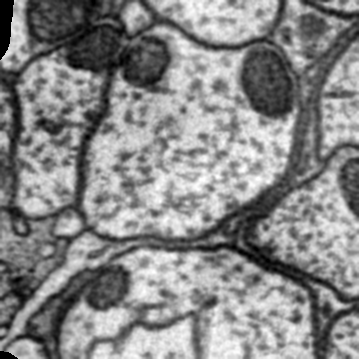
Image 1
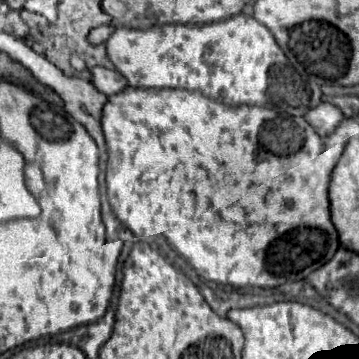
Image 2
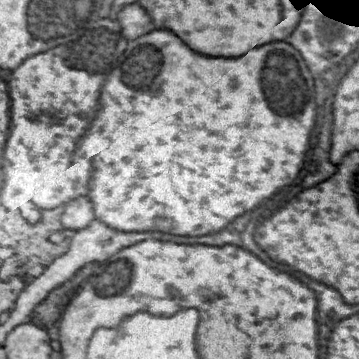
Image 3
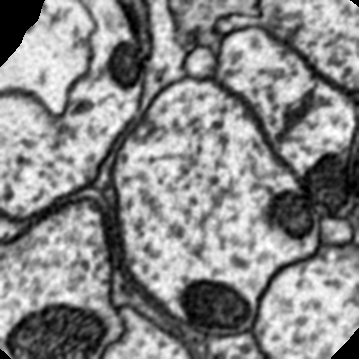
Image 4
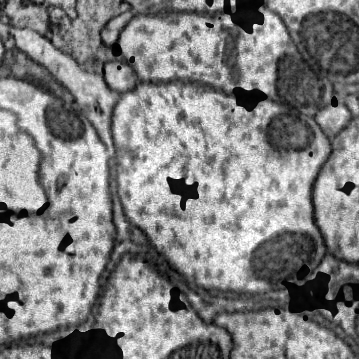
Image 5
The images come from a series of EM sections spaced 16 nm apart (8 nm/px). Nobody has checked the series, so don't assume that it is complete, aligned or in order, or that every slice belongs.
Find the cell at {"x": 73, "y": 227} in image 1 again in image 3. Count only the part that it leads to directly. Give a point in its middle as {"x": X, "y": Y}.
{"x": 78, "y": 214}

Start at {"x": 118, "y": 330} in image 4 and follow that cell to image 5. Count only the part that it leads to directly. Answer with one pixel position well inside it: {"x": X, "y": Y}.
{"x": 151, "y": 356}

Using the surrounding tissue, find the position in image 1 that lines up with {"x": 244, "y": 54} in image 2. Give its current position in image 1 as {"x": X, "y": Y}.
{"x": 54, "y": 87}

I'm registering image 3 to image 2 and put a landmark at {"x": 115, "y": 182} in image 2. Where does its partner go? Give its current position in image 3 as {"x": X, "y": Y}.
{"x": 186, "y": 226}

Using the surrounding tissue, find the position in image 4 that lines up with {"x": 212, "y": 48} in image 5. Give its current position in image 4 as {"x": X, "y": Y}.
{"x": 288, "y": 99}

